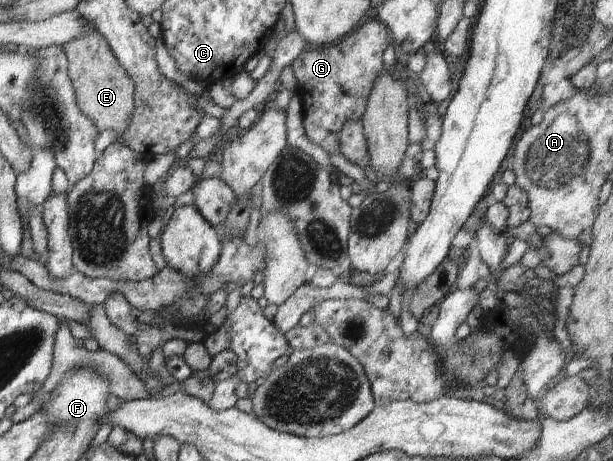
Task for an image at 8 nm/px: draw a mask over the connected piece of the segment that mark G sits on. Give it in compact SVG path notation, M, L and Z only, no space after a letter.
M374 18L334 46L307 47L291 65L297 81L296 95L302 104L306 137L326 153L340 155L340 130L346 122L363 118L374 82L385 71L383 58L391 42L388 28Z

